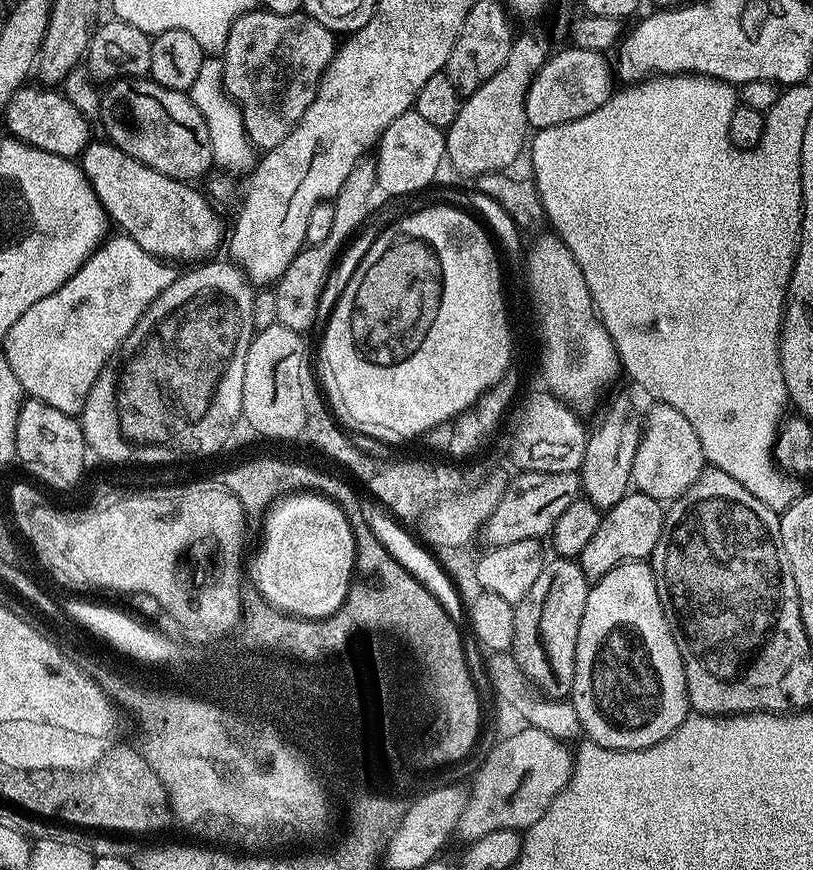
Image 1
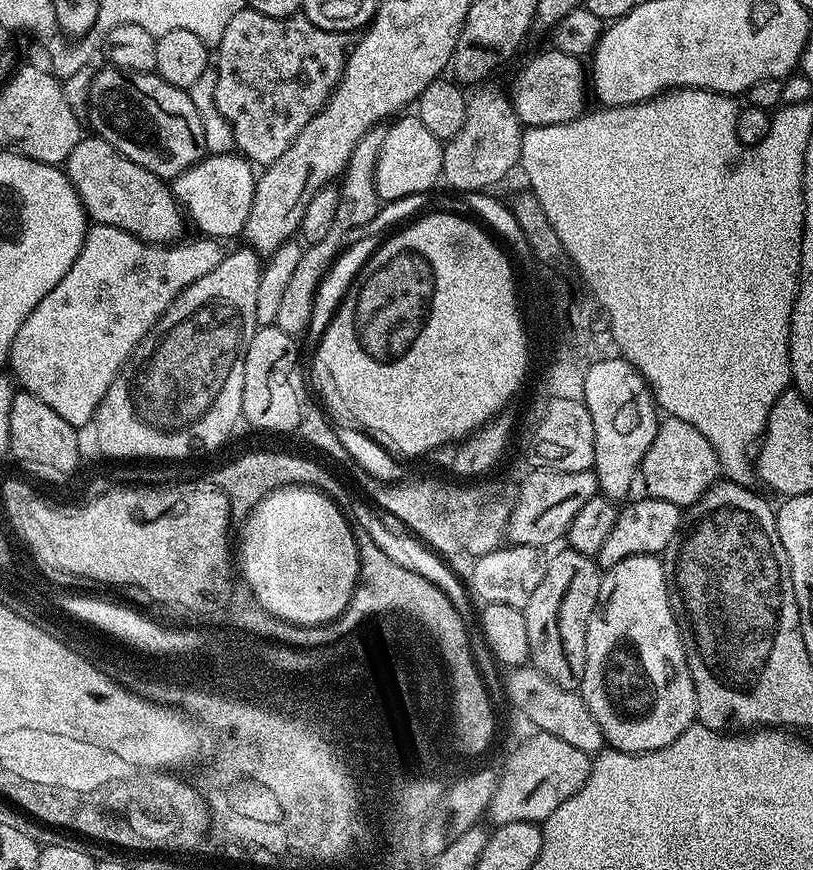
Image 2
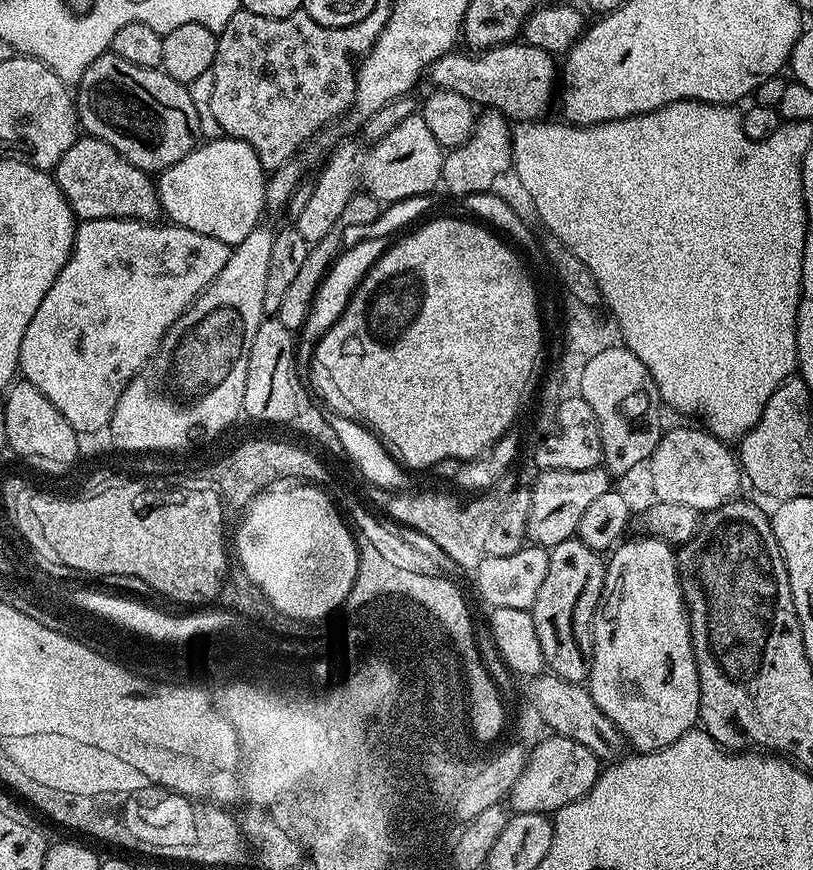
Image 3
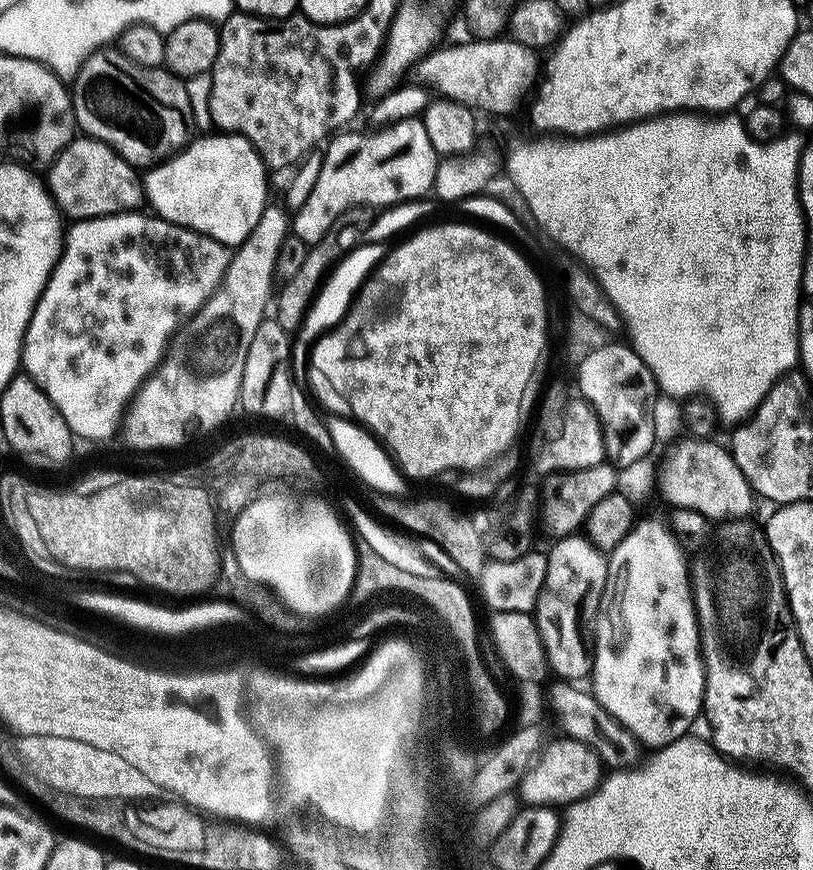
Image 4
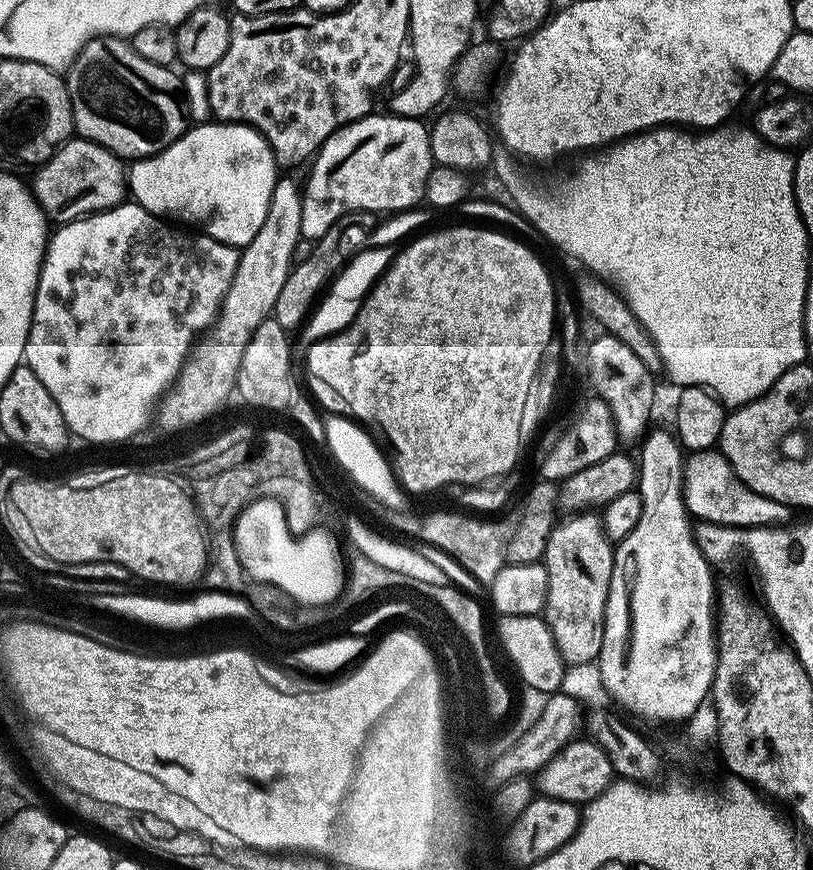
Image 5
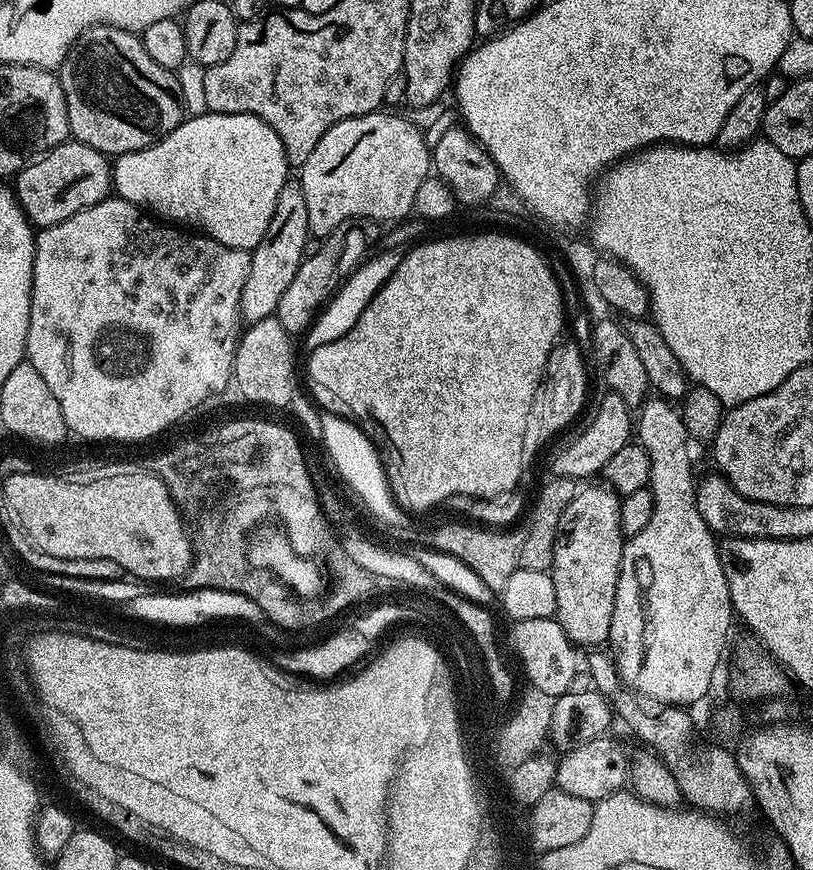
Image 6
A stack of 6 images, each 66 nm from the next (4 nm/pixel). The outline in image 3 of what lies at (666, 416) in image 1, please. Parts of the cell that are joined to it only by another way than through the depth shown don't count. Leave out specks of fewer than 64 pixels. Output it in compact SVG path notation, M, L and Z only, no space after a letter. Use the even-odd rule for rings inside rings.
M703 427L697 428L672 428L661 435L658 446L652 452L650 463L647 465L648 472L652 475L652 488L656 491L655 499L662 504L677 504L678 506L690 506L697 514L713 512L723 504L729 503L732 496L742 484L742 469L727 443L719 440L711 432Z

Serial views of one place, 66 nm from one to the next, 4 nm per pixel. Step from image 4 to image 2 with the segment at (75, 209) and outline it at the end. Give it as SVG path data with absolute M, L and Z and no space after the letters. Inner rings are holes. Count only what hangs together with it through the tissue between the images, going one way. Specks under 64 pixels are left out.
M88 134L81 138L70 150L66 171L89 221L126 230L145 244L167 244L183 237L180 235L186 216L169 185L150 170L130 162L102 137Z

